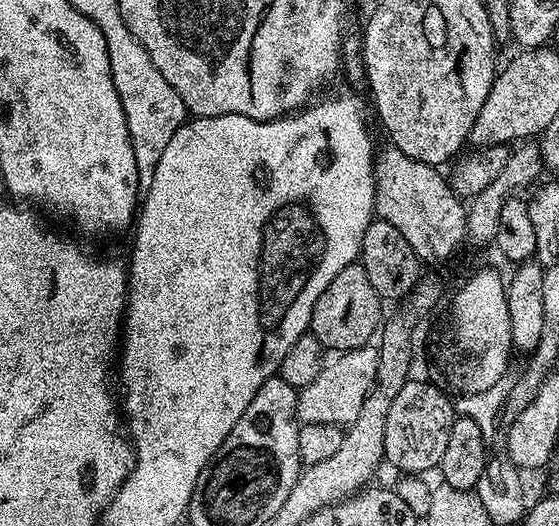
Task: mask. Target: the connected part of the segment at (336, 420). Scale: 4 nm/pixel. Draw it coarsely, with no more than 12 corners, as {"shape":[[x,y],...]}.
{"shape":[[372,344],[338,352],[300,388],[301,423],[349,426],[377,380]]}

